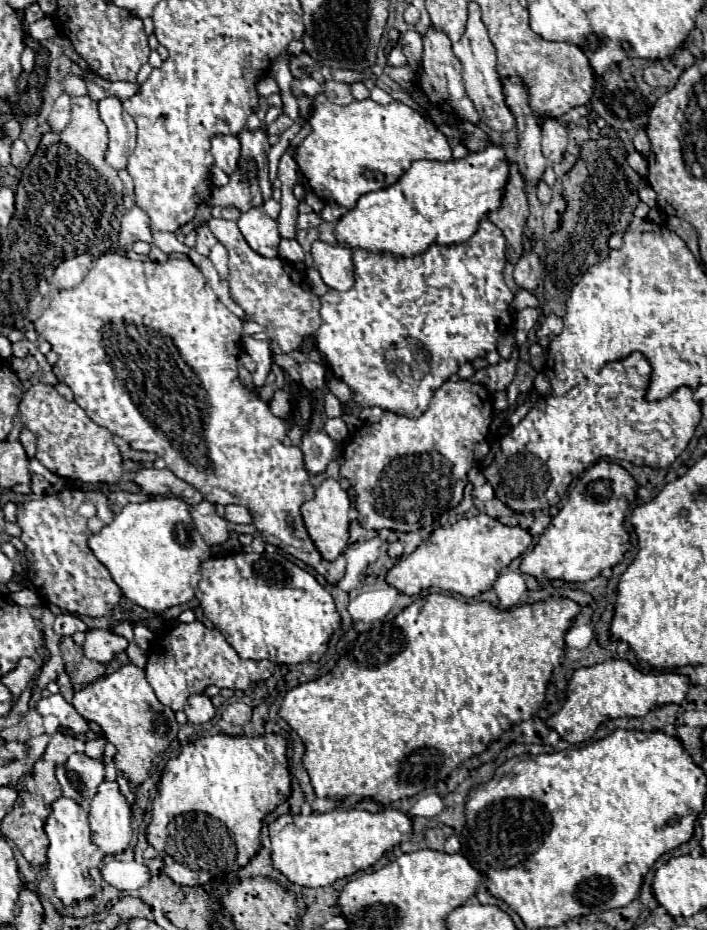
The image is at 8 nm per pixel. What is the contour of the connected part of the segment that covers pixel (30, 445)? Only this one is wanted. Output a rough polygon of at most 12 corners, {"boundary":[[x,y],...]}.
{"boundary":[[27,428],[21,432],[27,456],[35,456],[35,436]]}

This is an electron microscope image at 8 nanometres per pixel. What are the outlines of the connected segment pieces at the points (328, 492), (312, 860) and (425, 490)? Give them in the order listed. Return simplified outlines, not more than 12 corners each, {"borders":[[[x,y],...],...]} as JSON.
{"borders":[[[333,478],[301,506],[307,532],[325,560],[349,540],[347,490]],[[397,808],[279,816],[273,864],[329,886],[409,840]],[[447,380],[347,442],[359,524],[411,532],[463,500],[493,398]]]}

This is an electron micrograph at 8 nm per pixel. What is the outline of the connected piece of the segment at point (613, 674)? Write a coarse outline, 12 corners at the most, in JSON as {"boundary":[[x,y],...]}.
{"boundary":[[627,660],[575,670],[547,720],[589,740],[609,718],[681,702],[687,676],[643,674]]}

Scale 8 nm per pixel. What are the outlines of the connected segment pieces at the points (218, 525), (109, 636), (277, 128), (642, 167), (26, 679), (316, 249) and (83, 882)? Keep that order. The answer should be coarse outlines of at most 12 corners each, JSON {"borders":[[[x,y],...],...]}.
{"borders":[[[207,500],[191,508],[195,528],[209,546],[229,538],[227,522]],[[105,630],[73,640],[87,658],[107,664],[127,648],[127,640]],[[287,114],[267,128],[269,134],[283,134],[291,124]],[[639,152],[629,154],[627,162],[639,176],[647,174],[647,162]],[[21,658],[1,682],[19,696],[39,668],[33,658]],[[317,240],[315,268],[329,288],[353,286],[349,248]],[[61,796],[51,806],[47,874],[65,906],[89,900],[87,814]]]}

